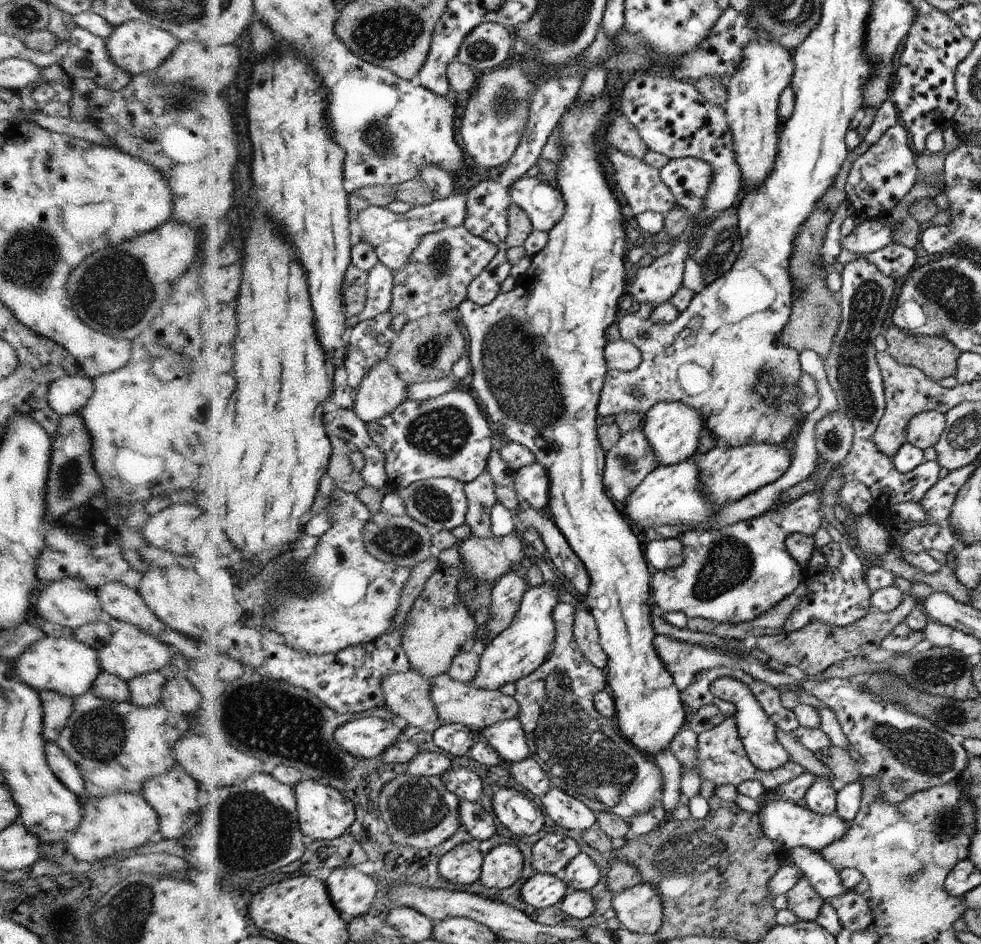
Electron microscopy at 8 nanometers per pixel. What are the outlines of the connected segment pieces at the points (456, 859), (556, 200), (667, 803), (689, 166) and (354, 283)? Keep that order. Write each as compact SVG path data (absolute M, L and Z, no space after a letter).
M460 843L442 858L442 876L456 884L472 884L480 878L484 854L470 843Z
M530 174L512 183L510 194L512 201L530 217L533 228L539 231L552 230L566 212L565 200L559 189Z
M670 750L656 754L653 759L656 760L656 764L660 766L660 770L664 774L662 800L663 807L668 816L670 816L679 803L685 802L681 794L681 764Z
M684 157L670 159L659 171L678 199L677 206L684 207L692 217L699 215L715 178L711 164L696 157Z
M353 263L347 272L344 283L344 312L348 312L348 318L354 319L366 310L366 302L369 298L370 273L362 270Z

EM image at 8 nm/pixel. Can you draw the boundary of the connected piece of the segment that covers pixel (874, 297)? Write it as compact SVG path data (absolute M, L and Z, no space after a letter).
M858 256L844 265L841 272L838 302L841 321L828 354L823 358L828 382L836 395L839 410L852 421L855 433L853 445L845 459L837 466L842 478L864 483L876 500L886 508L899 502L919 502L939 482L941 466L938 461L924 461L910 472L901 473L889 456L881 453L874 442L880 419L886 414L886 388L879 367L874 338L882 332L884 320L894 298L894 279L880 272L864 256Z

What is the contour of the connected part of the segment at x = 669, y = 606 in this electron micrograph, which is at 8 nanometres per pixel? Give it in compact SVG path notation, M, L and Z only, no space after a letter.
M804 494L786 507L770 509L757 517L728 525L721 529L686 531L679 539L684 545L684 562L676 569L657 571L652 578L652 602L658 613L682 612L687 618L706 618L712 622L738 624L758 618L783 598L790 596L802 582L802 570L787 552L786 540L792 534L810 535L824 526L818 511L822 496Z

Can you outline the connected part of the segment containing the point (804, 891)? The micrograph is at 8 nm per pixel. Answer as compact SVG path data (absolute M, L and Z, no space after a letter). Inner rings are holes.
M802 876L796 886L785 895L787 909L797 916L798 921L815 921L826 902L805 876Z

